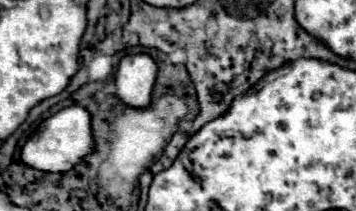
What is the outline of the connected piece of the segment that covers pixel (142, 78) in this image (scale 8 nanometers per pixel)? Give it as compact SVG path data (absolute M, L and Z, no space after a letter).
M146 53L124 55L114 75L114 87L120 101L130 107L148 107L156 81L156 63Z

